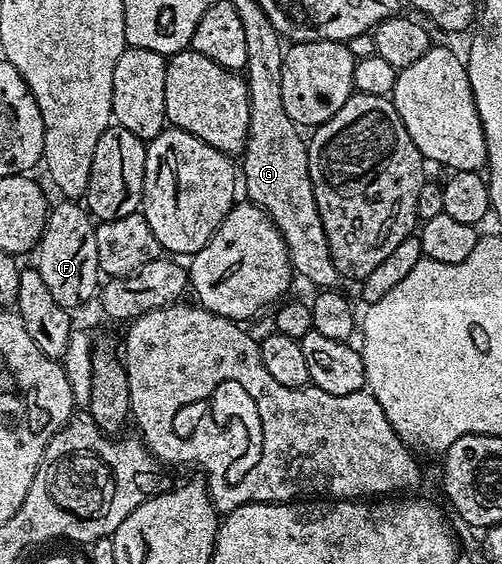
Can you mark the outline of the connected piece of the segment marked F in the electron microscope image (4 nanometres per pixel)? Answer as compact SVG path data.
M63 199L49 209L47 222L36 248L37 252L36 269L58 304L75 310L76 307L95 299L101 277L97 256L96 224L81 203Z

